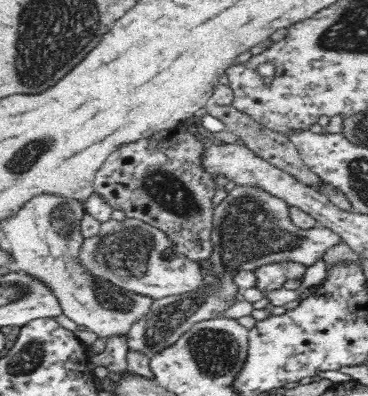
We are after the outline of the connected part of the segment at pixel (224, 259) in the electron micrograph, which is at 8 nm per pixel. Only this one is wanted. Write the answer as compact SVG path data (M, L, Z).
M235 184L235 187L229 190L229 193L214 210L213 225L215 225L215 230L211 234L214 250L210 257L209 274L205 274L203 282L197 290L155 299L151 313L143 321L137 322L131 327L130 333L127 334L128 350L152 357L165 348L173 346L187 330L195 327L195 324L221 318L223 312L234 306L237 296L242 293L236 284L236 277L241 271L257 271L262 266L282 263L295 263L307 268L321 259L331 246L341 242L341 237L330 228L304 229L297 227L289 215L290 207L287 201L268 193L259 185Z

